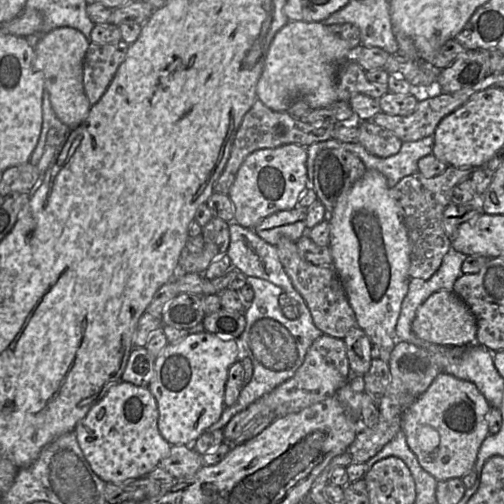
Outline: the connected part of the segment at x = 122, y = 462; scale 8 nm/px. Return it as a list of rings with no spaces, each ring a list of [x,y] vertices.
[[[120,381],[111,386],[105,396],[77,424],[75,435],[94,473],[106,483],[122,483],[146,476],[170,455],[171,445],[159,432],[158,418],[157,402],[149,388]]]

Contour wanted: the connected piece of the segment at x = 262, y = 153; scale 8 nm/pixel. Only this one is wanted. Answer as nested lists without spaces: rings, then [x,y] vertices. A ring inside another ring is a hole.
[[[298,144],[264,148],[250,153],[241,164],[228,197],[233,205],[234,221],[253,230],[267,216],[295,207],[307,188],[307,151]]]

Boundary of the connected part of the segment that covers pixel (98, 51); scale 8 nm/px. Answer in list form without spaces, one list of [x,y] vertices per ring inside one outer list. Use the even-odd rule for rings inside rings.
[[[123,40],[109,44],[90,41],[83,62],[83,86],[91,105],[97,103],[106,91],[125,59],[128,47]]]

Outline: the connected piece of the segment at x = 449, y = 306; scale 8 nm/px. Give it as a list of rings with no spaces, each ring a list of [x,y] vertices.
[[[452,291],[431,294],[417,309],[412,331],[424,341],[440,346],[467,346],[476,343],[477,323],[468,305]]]

